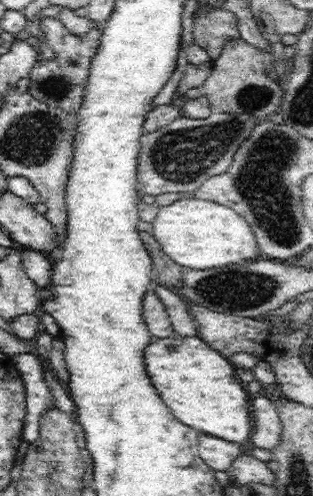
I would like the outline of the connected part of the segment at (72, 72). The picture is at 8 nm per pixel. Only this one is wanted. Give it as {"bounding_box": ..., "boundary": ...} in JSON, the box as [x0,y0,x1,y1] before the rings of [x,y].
{"bounding_box":[28,18,102,115],"boundary":[[[44,18],[40,22],[40,30],[46,34],[50,47],[56,53],[56,58],[42,59],[30,69],[28,76],[30,95],[52,107],[60,107],[76,115],[86,94],[89,68],[101,44],[102,25],[95,24],[84,36],[74,36],[68,32],[63,22],[55,18]]]}

